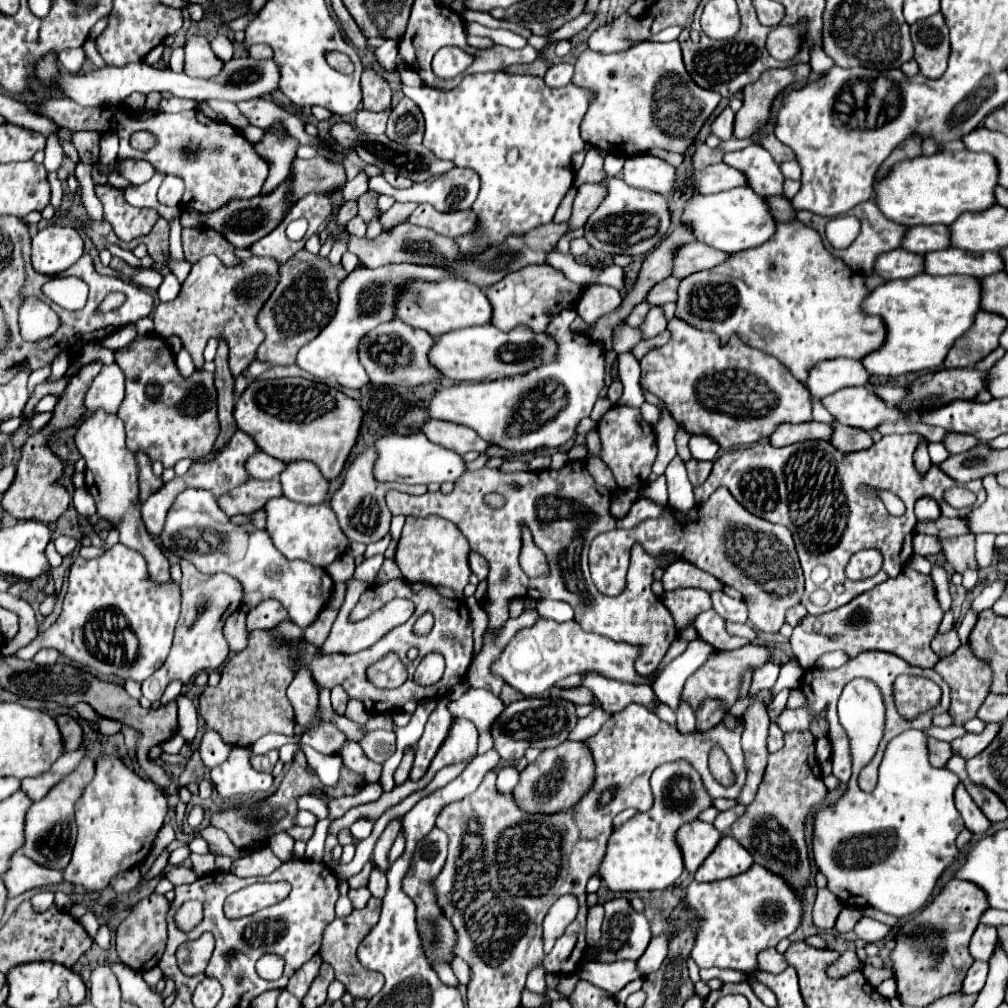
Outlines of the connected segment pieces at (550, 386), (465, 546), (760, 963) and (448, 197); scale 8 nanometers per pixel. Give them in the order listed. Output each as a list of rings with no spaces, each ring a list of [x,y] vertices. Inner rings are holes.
[[[561,311],[545,329],[545,335],[557,343],[553,363],[505,379],[443,387],[429,401],[429,417],[465,425],[487,443],[515,453],[531,453],[541,447],[565,445],[575,435],[577,423],[583,417],[589,417],[605,379],[603,349],[587,335],[573,333],[567,325],[567,317],[577,317],[577,311]],[[559,389],[565,391],[565,405],[561,409],[557,397]]]
[[[431,515],[429,519],[417,519],[417,517],[407,517],[399,545],[397,545],[397,555],[395,561],[407,581],[425,581],[433,585],[445,585],[455,591],[455,595],[463,595],[463,587],[469,583],[469,543],[453,527],[453,523],[445,519],[437,519]]]
[[[763,949],[757,955],[757,969],[769,973],[781,973],[788,967],[784,954],[777,953],[775,949]]]
[[[453,167],[453,171],[445,175],[435,175],[433,179],[427,179],[425,183],[417,183],[409,189],[395,189],[383,178],[375,176],[369,179],[369,189],[377,191],[379,194],[386,194],[395,197],[398,202],[429,203],[437,211],[465,211],[473,207],[473,201],[477,199],[479,193],[479,175],[473,169],[459,169]]]

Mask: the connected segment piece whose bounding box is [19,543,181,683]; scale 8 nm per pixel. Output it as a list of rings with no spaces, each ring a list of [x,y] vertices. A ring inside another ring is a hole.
[[[117,543],[97,559],[75,559],[63,613],[45,633],[19,649],[19,659],[33,659],[39,649],[53,647],[99,675],[121,675],[121,679],[129,677],[143,683],[169,655],[179,607],[179,583],[159,585],[149,581],[145,557]]]

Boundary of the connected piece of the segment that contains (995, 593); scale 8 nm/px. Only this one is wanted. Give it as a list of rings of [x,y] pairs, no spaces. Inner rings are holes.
[[[997,579],[997,581],[991,583],[991,585],[985,585],[983,591],[973,599],[973,609],[975,609],[977,613],[981,613],[981,611],[985,611],[985,609],[991,609],[991,603],[995,603],[995,599],[1001,595],[1003,587],[1005,587],[1005,581],[1001,581],[1001,579]]]

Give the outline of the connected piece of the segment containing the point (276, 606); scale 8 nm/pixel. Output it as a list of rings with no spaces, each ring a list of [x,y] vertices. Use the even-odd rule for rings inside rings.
[[[265,599],[247,613],[247,629],[249,631],[273,629],[279,623],[283,623],[285,619],[289,619],[289,615],[283,609],[283,605],[277,599]]]

